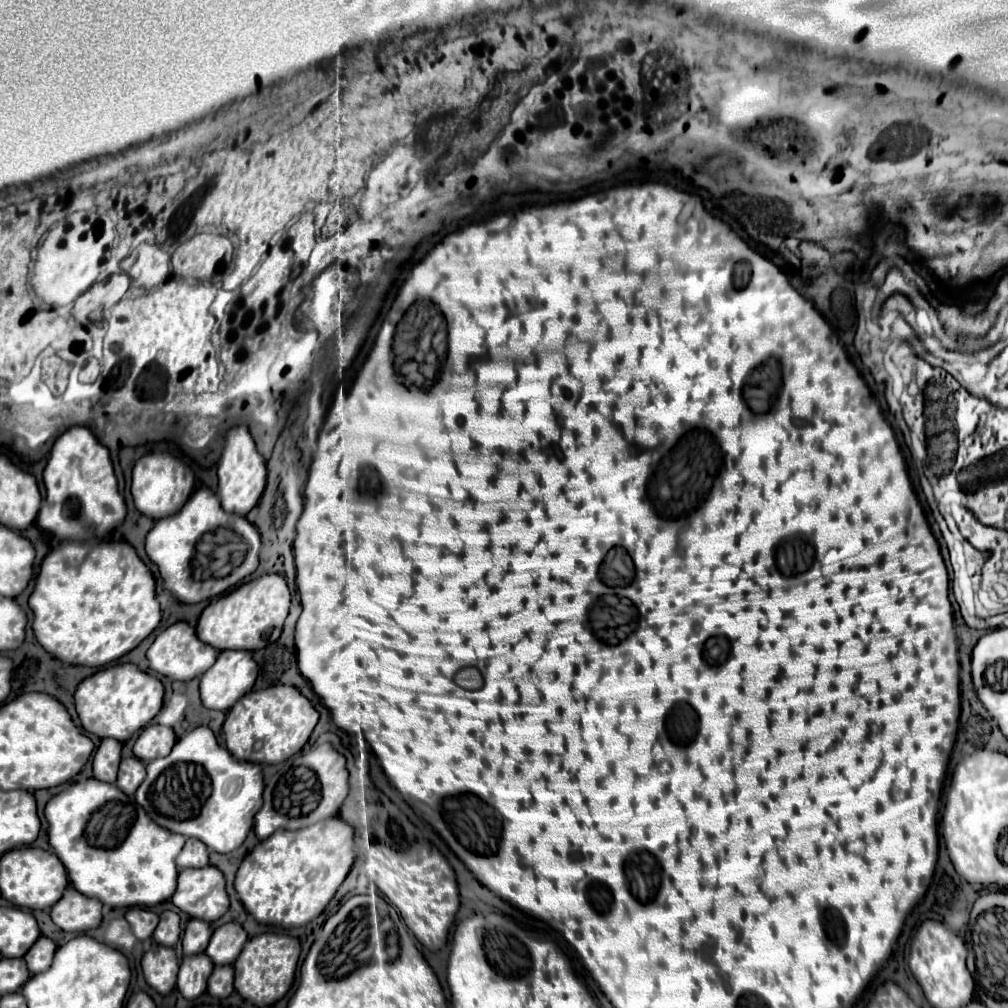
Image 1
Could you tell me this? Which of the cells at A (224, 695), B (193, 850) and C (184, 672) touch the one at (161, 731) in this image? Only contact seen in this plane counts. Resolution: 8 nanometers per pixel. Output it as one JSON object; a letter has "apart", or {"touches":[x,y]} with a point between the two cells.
{"A":"apart","B":"apart","C":"apart"}

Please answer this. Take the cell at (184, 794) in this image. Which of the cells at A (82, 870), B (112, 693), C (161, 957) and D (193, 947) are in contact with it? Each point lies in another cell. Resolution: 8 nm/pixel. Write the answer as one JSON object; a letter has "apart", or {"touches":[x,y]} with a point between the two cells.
{"A":{"touches":[154,820]},"B":"apart","C":"apart","D":"apart"}

